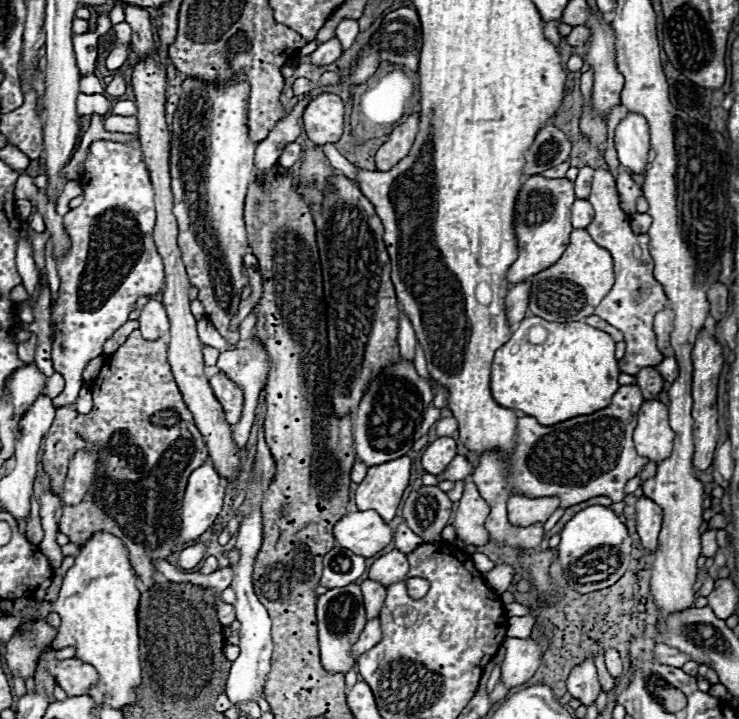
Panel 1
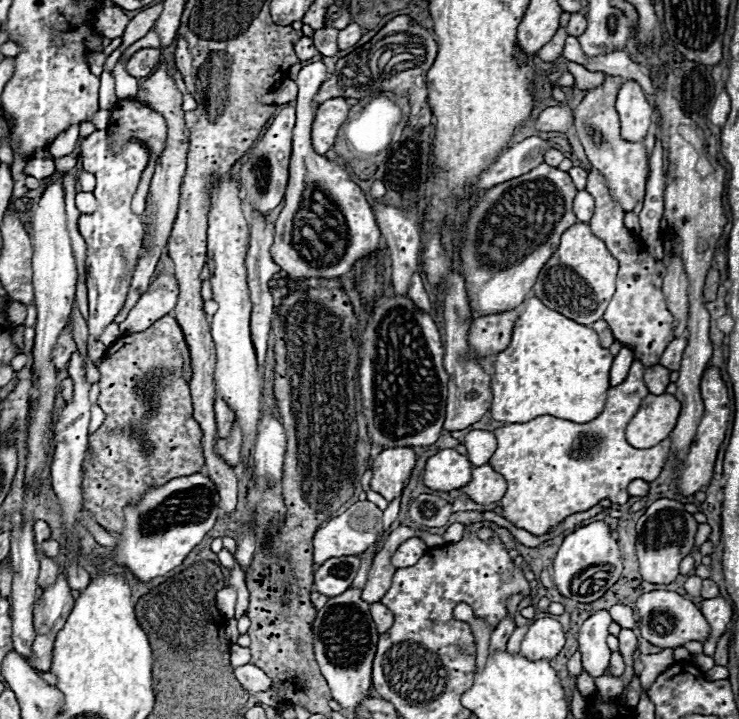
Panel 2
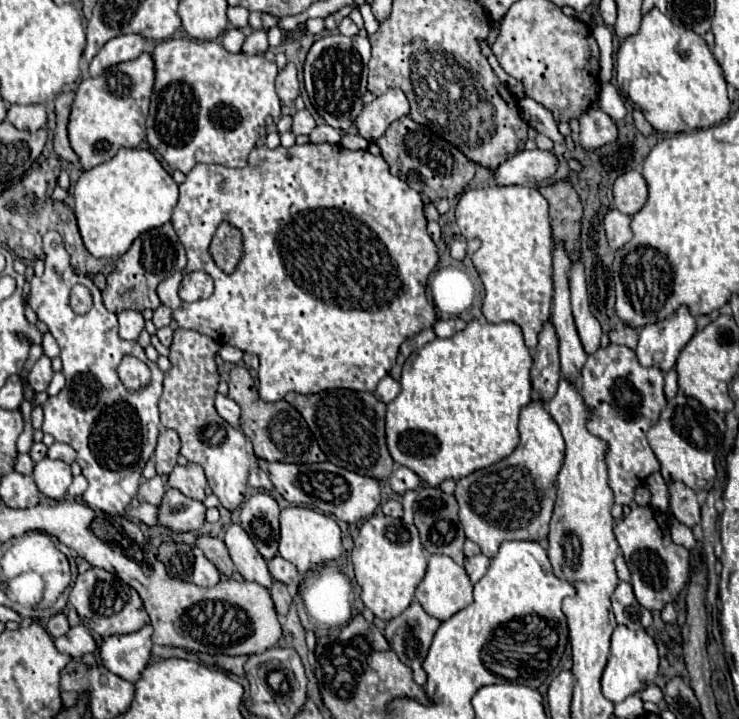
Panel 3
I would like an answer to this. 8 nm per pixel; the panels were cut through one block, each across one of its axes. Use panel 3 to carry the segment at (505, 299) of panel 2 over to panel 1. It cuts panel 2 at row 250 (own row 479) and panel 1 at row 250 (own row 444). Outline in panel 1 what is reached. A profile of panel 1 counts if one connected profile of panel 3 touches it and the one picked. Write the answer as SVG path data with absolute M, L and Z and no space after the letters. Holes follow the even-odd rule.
M530 176L518 194L516 212L514 212L514 230L518 240L518 260L506 272L506 280L514 286L526 282L530 276L556 264L570 242L572 222L570 222L570 204L576 200L574 184L568 178L544 178Z

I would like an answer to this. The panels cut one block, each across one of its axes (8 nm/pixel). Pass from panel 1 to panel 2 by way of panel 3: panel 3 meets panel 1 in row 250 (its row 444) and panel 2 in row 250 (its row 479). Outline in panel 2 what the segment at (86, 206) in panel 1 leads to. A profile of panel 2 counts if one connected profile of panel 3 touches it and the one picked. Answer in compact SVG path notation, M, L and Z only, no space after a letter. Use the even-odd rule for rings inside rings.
M94 130L80 142L82 168L96 176L94 196L98 208L92 214L82 214L78 220L78 230L86 240L86 286L88 286L88 350L98 342L104 328L114 320L122 310L122 304L128 296L128 278L134 270L134 264L140 258L144 222L142 216L136 216L130 208L132 196L140 184L140 176L148 164L148 150L138 140L128 140L118 152L112 150L112 140L108 130Z

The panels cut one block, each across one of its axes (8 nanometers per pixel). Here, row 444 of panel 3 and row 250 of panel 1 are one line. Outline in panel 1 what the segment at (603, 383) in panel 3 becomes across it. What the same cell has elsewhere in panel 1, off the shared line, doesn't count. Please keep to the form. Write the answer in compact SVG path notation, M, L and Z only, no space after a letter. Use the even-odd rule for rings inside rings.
M596 168L594 170L594 180L592 180L592 192L588 196L590 204L594 206L594 220L588 224L588 234L592 240L606 248L612 258L614 258L614 272L616 272L616 284L612 290L604 296L600 306L596 308L596 314L624 332L624 342L626 342L626 354L618 362L620 370L626 374L636 376L642 368L646 366L658 366L664 356L656 346L656 334L652 330L652 320L654 314L660 312L668 300L664 296L662 286L654 280L652 270L654 270L654 260L648 250L648 236L638 236L630 228L628 214L620 208L620 196L616 190L616 180L608 170Z

